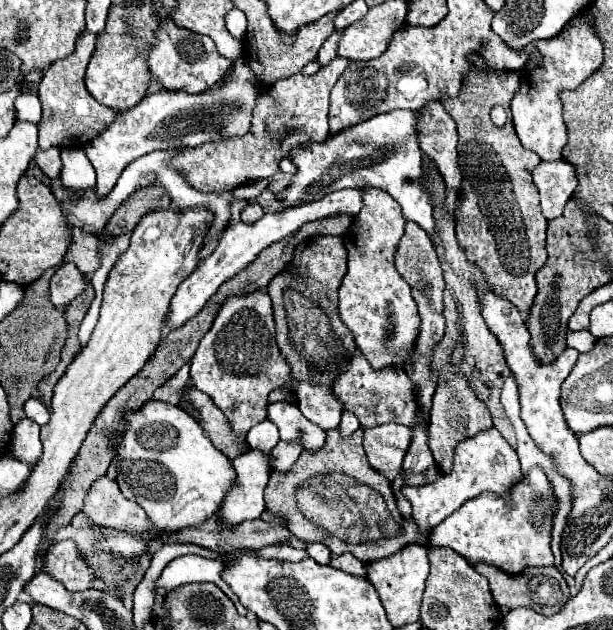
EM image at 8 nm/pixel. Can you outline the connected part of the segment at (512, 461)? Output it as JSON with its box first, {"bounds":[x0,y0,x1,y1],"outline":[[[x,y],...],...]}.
{"bounds":[402,429,522,529],"outline":[[[486,429],[474,437],[460,441],[454,449],[454,465],[452,471],[440,475],[430,485],[422,487],[402,487],[402,495],[412,503],[412,517],[420,529],[432,529],[466,501],[478,497],[484,491],[492,491],[496,495],[506,495],[512,487],[522,479],[520,463],[516,451],[508,445],[508,441],[498,433],[498,429]]]}

